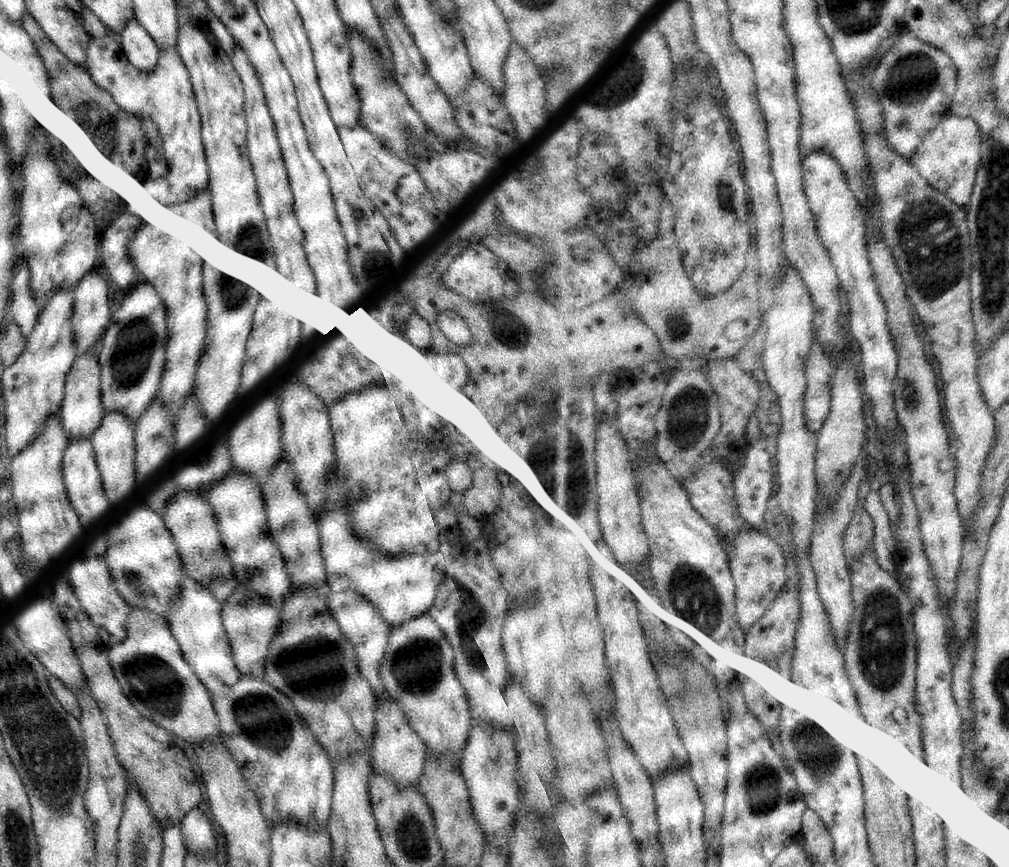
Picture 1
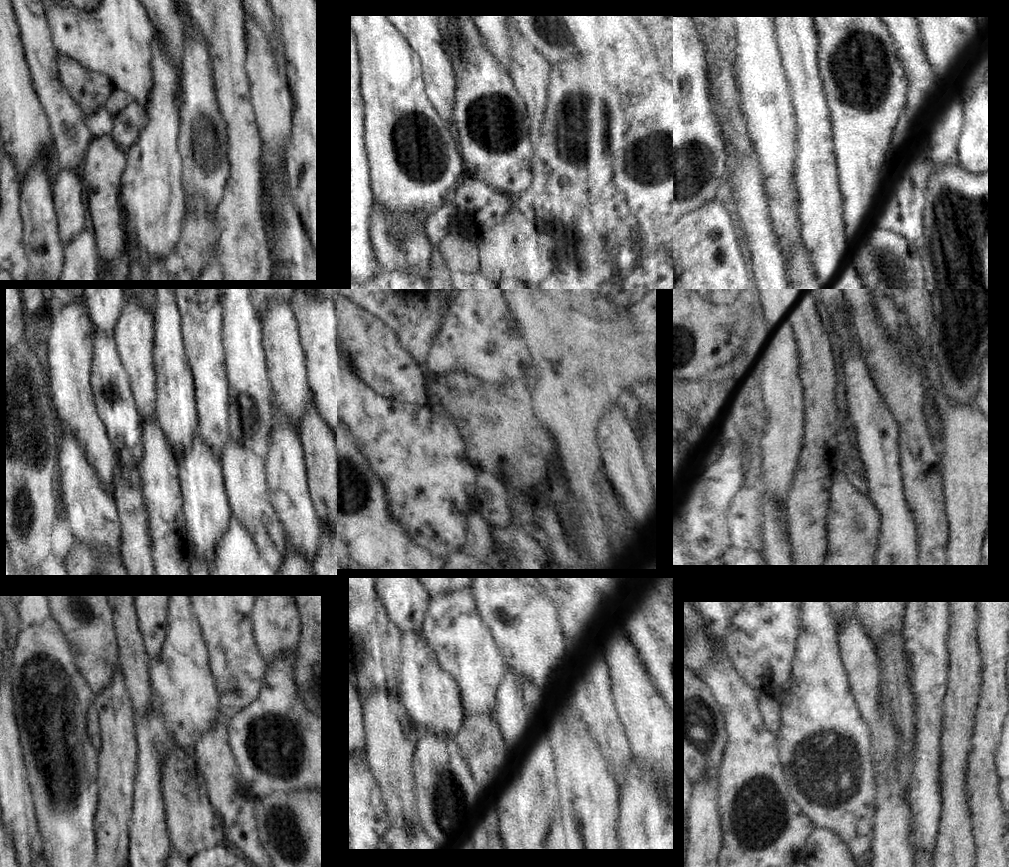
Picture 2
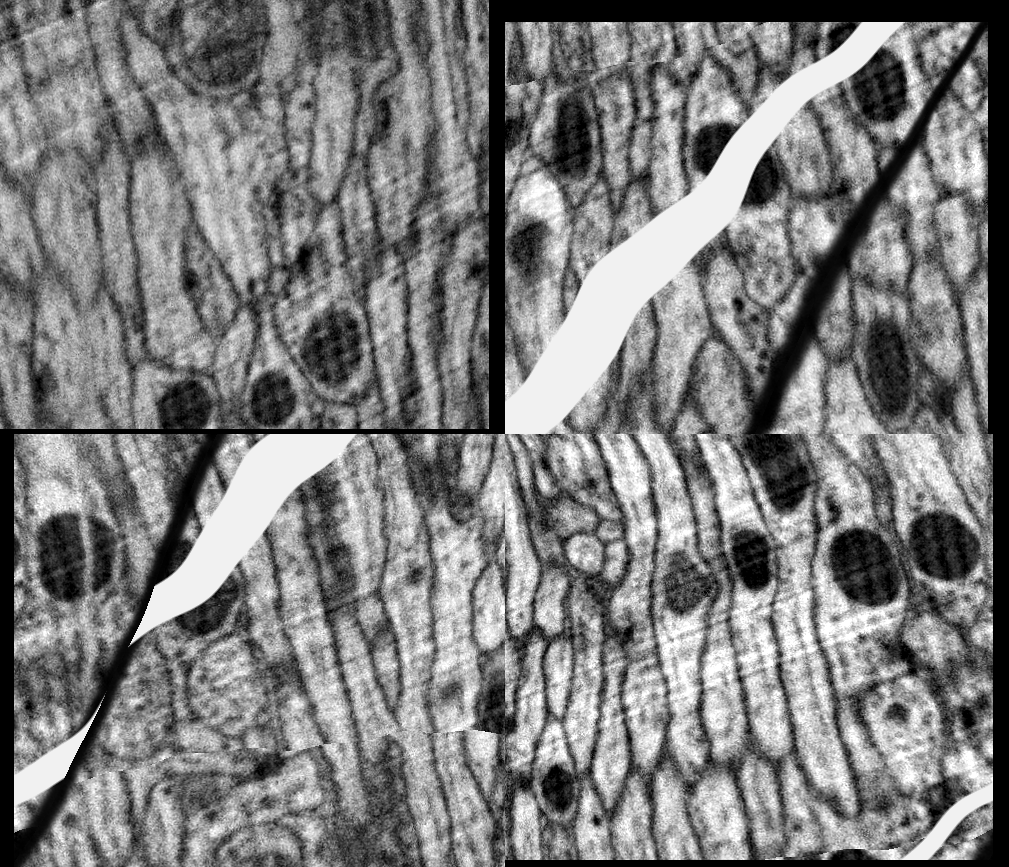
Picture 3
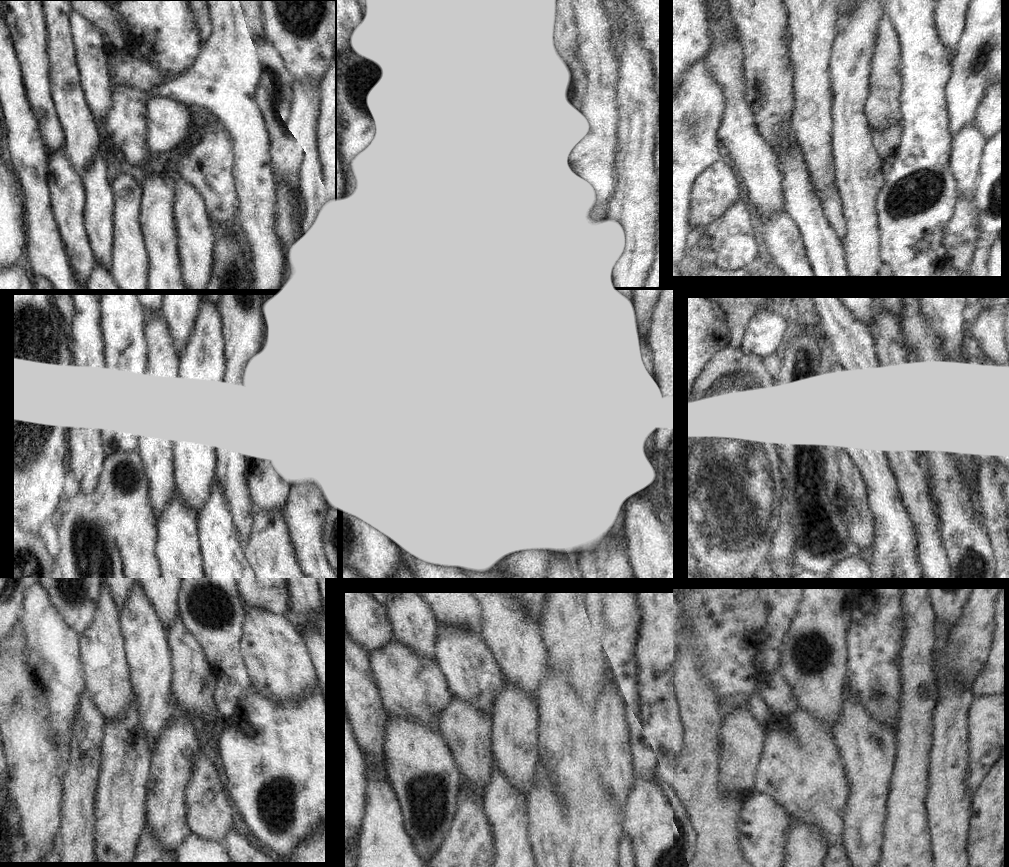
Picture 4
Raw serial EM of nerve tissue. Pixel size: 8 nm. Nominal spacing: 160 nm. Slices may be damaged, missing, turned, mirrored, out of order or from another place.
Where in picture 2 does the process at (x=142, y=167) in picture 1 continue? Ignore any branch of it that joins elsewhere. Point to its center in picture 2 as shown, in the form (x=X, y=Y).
(x=91, y=90)

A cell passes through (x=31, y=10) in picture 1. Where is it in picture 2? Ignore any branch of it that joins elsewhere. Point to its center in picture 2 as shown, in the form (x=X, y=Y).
(x=71, y=139)

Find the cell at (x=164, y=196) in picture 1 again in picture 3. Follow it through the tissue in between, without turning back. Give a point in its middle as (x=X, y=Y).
(x=575, y=461)

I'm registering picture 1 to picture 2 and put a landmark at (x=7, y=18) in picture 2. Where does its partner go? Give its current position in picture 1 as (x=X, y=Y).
(x=60, y=62)

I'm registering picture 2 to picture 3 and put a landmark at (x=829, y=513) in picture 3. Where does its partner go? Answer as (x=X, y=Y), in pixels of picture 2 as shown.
(x=384, y=94)

